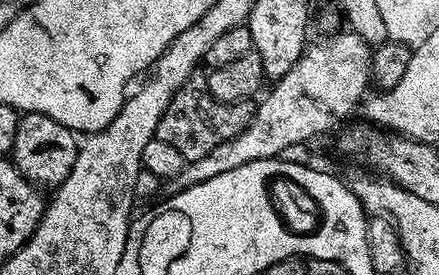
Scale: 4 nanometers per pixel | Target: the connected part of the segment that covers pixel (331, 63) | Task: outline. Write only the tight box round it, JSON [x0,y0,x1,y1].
[174,29,373,188]

